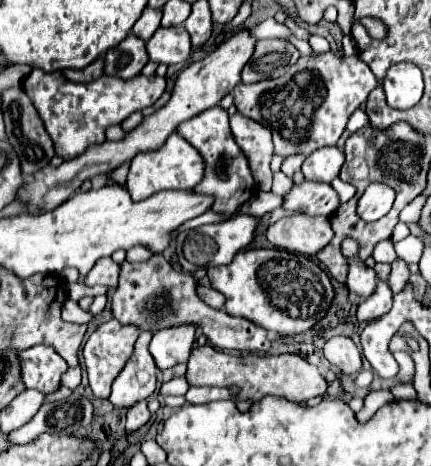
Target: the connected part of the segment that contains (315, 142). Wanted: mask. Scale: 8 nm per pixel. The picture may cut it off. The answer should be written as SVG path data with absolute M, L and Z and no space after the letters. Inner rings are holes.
M328 52L322 56L302 56L280 78L256 84L240 82L232 94L240 114L260 122L272 132L276 154L310 156L318 148L336 146L350 114L366 102L376 84L374 74L358 56L342 58Z

